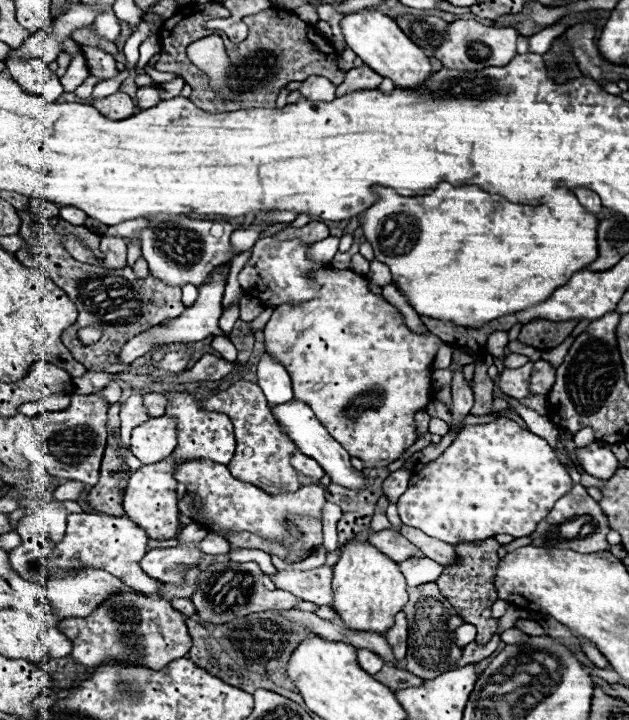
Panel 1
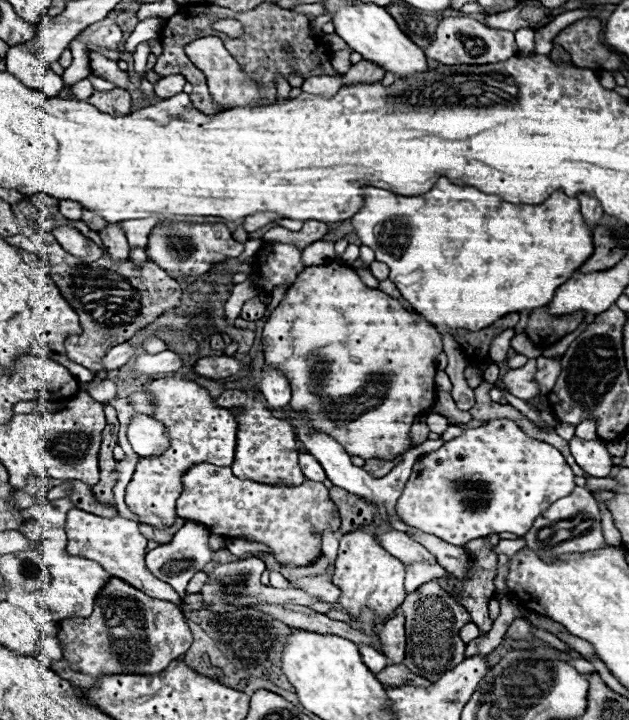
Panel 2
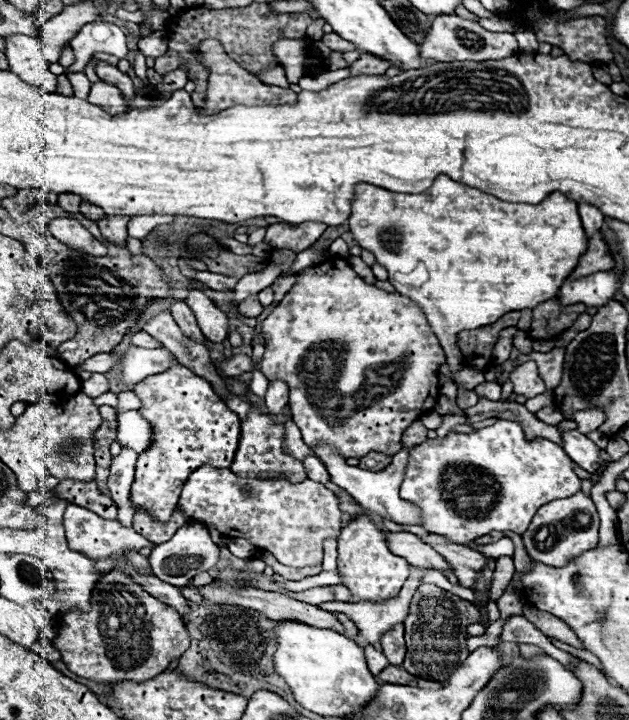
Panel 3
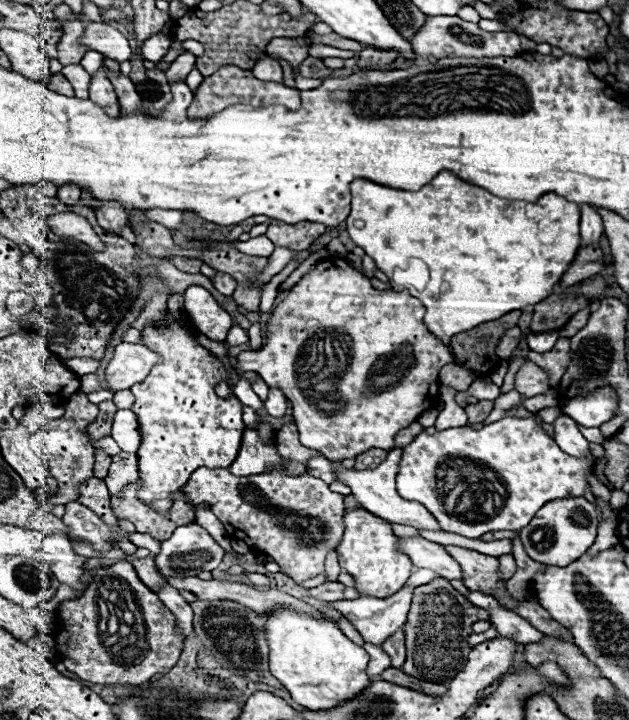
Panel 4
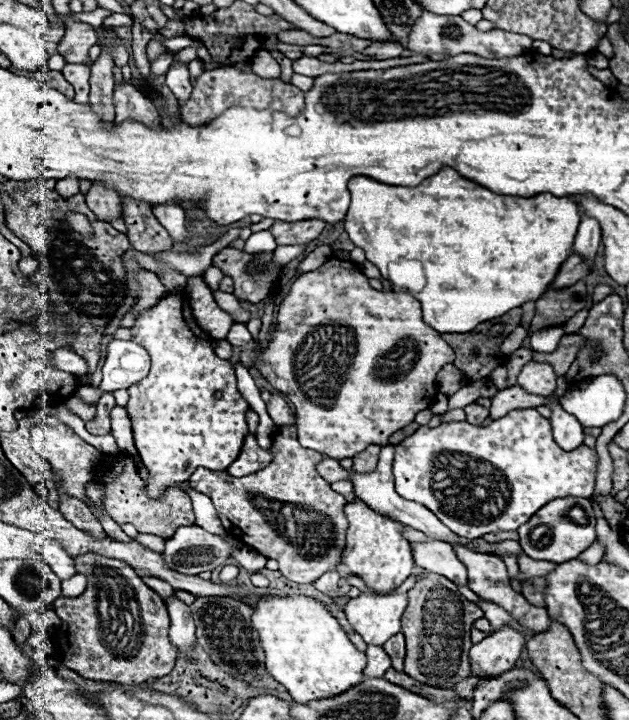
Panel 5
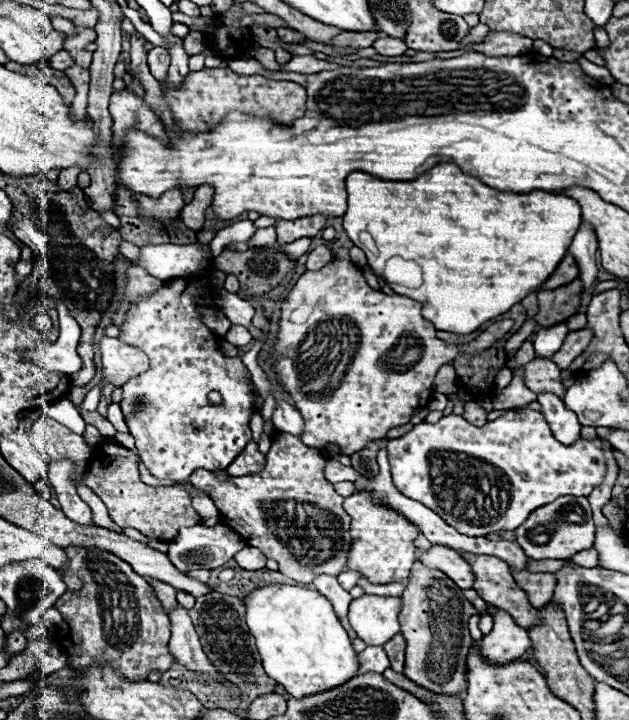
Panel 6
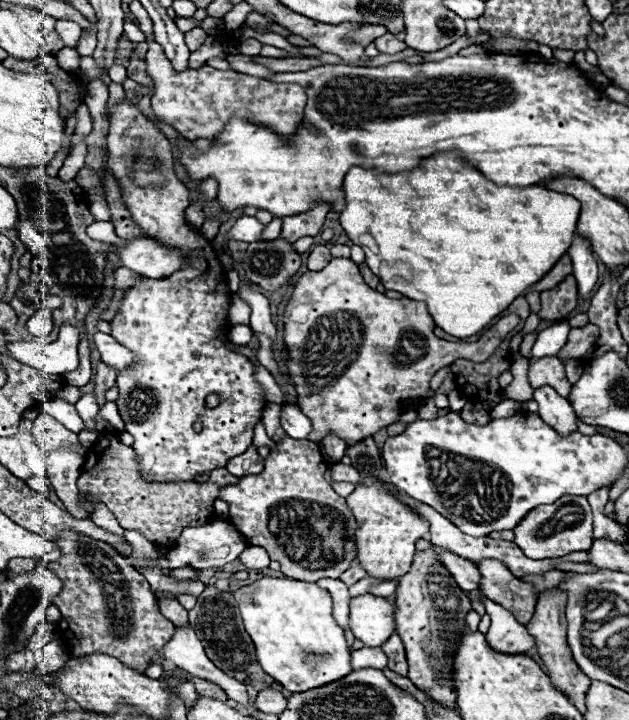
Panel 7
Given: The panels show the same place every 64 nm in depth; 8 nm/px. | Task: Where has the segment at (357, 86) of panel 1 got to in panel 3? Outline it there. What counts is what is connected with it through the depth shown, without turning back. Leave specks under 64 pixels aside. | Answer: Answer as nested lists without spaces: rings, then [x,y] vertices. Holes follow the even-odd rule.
[[[362,54],[360,60],[356,60],[354,64],[350,64],[350,76],[382,76],[388,70],[388,62],[370,54]]]

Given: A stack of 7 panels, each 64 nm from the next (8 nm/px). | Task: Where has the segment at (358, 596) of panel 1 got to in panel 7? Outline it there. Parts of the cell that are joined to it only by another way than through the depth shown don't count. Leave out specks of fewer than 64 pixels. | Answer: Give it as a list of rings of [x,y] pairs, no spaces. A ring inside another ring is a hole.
[[[380,482],[372,486],[358,486],[348,498],[348,508],[356,518],[356,562],[368,576],[382,580],[396,580],[408,572],[412,556],[416,554],[414,542],[428,532],[428,522],[404,506],[394,492]]]

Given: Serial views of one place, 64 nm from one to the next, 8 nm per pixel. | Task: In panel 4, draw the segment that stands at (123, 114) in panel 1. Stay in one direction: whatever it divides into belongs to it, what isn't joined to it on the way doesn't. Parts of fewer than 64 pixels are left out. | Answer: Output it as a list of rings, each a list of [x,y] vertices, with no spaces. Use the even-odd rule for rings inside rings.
[[[98,68],[96,74],[92,76],[90,82],[90,100],[94,104],[98,104],[108,116],[118,116],[120,114],[120,104],[118,104],[118,96],[114,92],[114,86],[110,84],[110,80],[104,76],[106,68]]]

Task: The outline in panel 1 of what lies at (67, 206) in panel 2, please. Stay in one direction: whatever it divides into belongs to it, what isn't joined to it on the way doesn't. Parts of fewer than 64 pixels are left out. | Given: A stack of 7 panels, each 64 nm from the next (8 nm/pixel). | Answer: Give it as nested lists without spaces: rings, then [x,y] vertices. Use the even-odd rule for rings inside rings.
[[[66,206],[66,208],[60,208],[60,218],[74,224],[74,226],[84,226],[86,222],[86,216],[84,212],[80,212],[78,208],[72,208],[72,206]]]

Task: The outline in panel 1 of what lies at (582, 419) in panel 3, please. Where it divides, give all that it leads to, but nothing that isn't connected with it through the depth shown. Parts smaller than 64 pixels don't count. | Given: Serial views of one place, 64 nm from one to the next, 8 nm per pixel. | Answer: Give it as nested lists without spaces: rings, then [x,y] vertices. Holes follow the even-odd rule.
[[[583,428],[574,435],[574,442],[576,442],[577,447],[586,447],[594,441],[595,436],[591,428]]]

